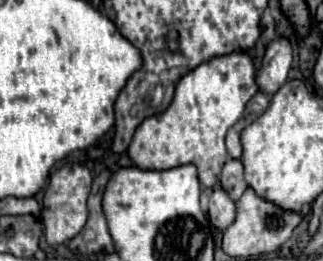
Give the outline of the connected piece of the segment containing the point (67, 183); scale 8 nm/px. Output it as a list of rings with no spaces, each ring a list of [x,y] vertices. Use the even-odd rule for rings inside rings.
[[[80,163],[64,165],[62,169],[56,169],[50,175],[50,185],[44,193],[44,201],[42,201],[44,207],[42,207],[42,213],[40,213],[40,219],[42,219],[44,229],[46,229],[46,241],[50,245],[66,243],[82,231],[82,227],[86,225],[86,219],[88,219],[86,199],[90,195],[90,187],[92,187],[92,175]]]

